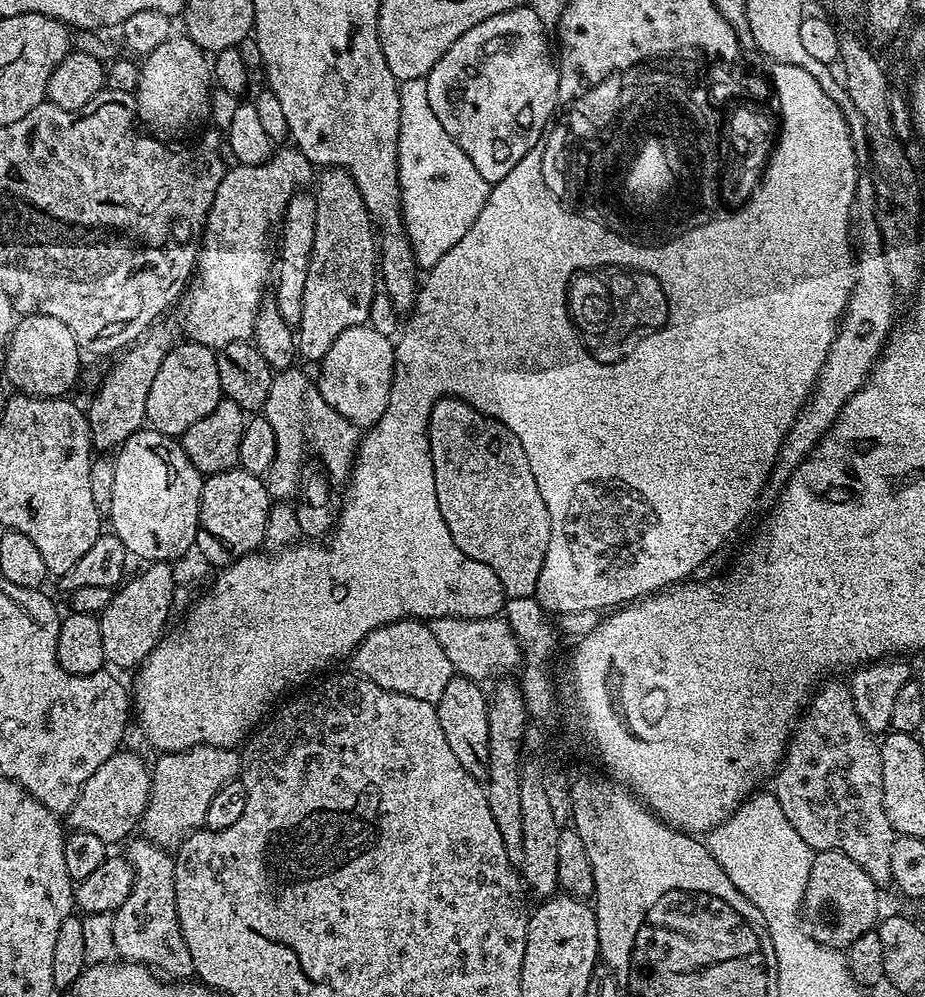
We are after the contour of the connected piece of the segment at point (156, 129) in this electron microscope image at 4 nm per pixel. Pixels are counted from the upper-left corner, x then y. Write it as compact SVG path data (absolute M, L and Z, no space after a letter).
M184 34L173 35L158 49L146 56L141 63L139 86L134 93L139 123L153 136L170 140L170 137L184 131L189 124L194 126L211 115L211 92L214 78L207 53L204 53L192 39Z

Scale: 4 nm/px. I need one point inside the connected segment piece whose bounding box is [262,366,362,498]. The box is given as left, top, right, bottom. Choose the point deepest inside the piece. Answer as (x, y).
(294, 408)

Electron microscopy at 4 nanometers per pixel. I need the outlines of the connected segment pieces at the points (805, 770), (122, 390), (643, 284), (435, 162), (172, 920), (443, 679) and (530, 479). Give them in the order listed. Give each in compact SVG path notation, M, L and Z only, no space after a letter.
M836 678L821 683L816 691L812 693L812 698L809 700L807 708L804 709L802 716L803 719L793 727L792 734L788 737L788 746L784 749L784 754L780 757L778 767L774 772L774 781L776 780L774 795L778 806L782 806L782 814L786 814L786 818L790 821L790 826L794 826L794 830L798 830L798 834L802 837L802 842L809 844L816 852L838 851L846 854L846 858L854 858L854 862L858 862L858 866L862 866L862 870L866 870L866 874L870 874L870 878L878 886L885 886L884 884L886 886L891 885L890 846L894 846L898 833L890 826L890 818L886 818L886 806L882 802L882 758L880 757L880 746L877 737L869 732L867 726L862 722L862 718L858 716L858 710L854 706L851 687L847 683L839 684Z
M160 327L149 328L119 357L121 360L105 374L104 381L101 382L100 389L92 400L92 405L87 405L86 415L93 449L119 449L120 445L126 442L126 438L130 438L145 427L146 397L150 394L150 385L158 374L158 366L162 366L162 358L166 358L166 354L174 346L171 330Z
M600 272L600 274L584 274L576 280L572 290L572 300L565 294L565 306L574 306L574 314L566 319L571 327L578 348L586 350L592 364L613 364L620 362L618 342L628 338L630 328L638 324L652 324L658 328L668 325L670 318L670 302L662 298L660 290L665 290L659 277L626 276L618 272Z
M410 78L399 81L400 86L400 126L398 128L398 174L400 175L400 215L404 221L404 232L412 243L412 253L417 265L427 270L442 258L442 254L450 254L462 238L466 238L466 230L474 226L478 214L482 214L482 206L486 206L490 186L470 158L446 134L446 126L438 122L438 114L434 114L430 106L428 81L425 78Z
M147 838L136 839L129 839L126 844L126 859L134 870L134 890L112 916L116 956L130 964L144 964L169 981L187 981L193 975L192 959L178 922L173 853Z
M399 620L381 628L375 628L350 657L351 671L365 676L370 682L378 682L391 692L406 694L410 698L422 698L422 702L436 704L446 690L446 682L453 676L452 663L446 658L438 638L431 627L422 620Z
M444 396L434 406L428 423L428 441L432 451L432 465L434 466L434 490L438 498L438 510L442 518L446 518L446 527L450 530L450 538L454 538L454 546L462 550L474 562L483 562L494 574L498 574L498 582L502 586L505 597L517 600L527 596L535 597L538 586L538 574L542 574L542 562L546 562L546 546L550 546L550 514L546 502L542 498L542 490L538 490L538 482L534 478L534 470L530 470L530 458L526 458L526 450L522 450L522 442L518 442L518 434L510 430L502 422L498 422L487 412L480 412L465 400L456 396Z

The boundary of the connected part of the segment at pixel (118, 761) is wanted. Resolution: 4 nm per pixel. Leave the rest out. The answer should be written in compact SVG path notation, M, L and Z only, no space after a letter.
M127 750L115 752L86 778L74 806L66 814L67 827L74 832L95 834L109 846L115 846L119 840L127 841L135 833L132 831L141 827L151 789L152 774L143 758Z

